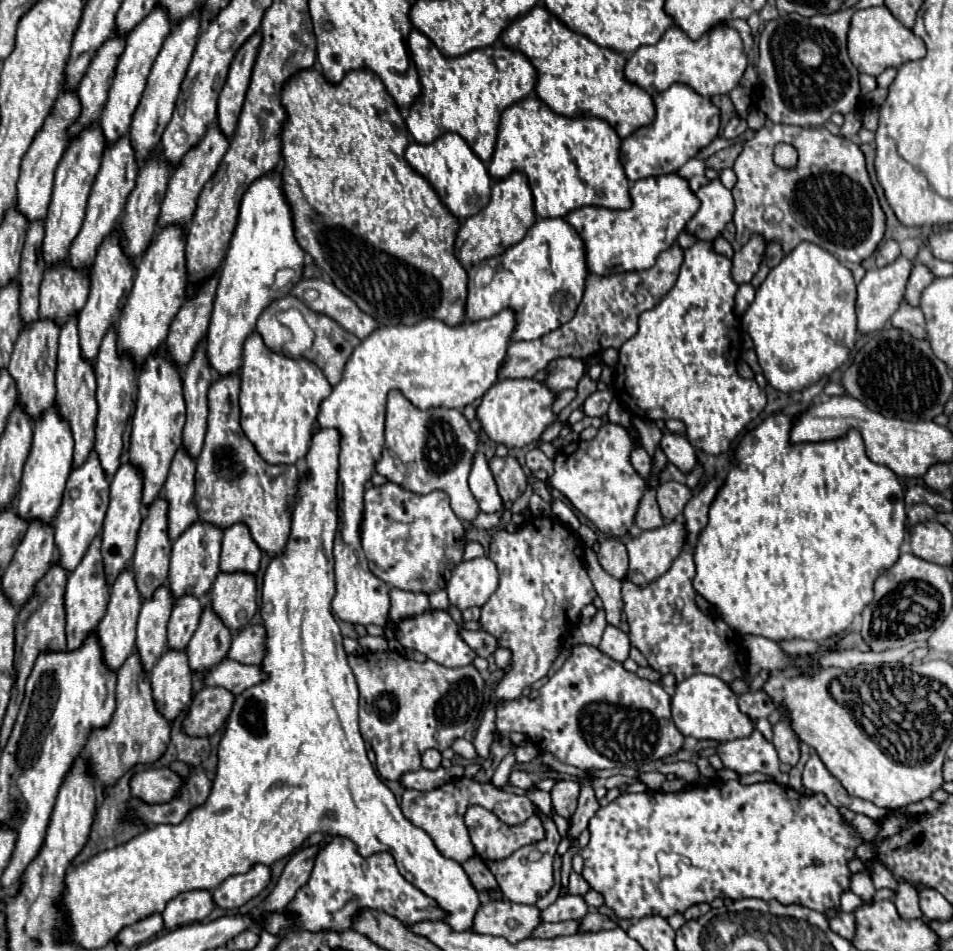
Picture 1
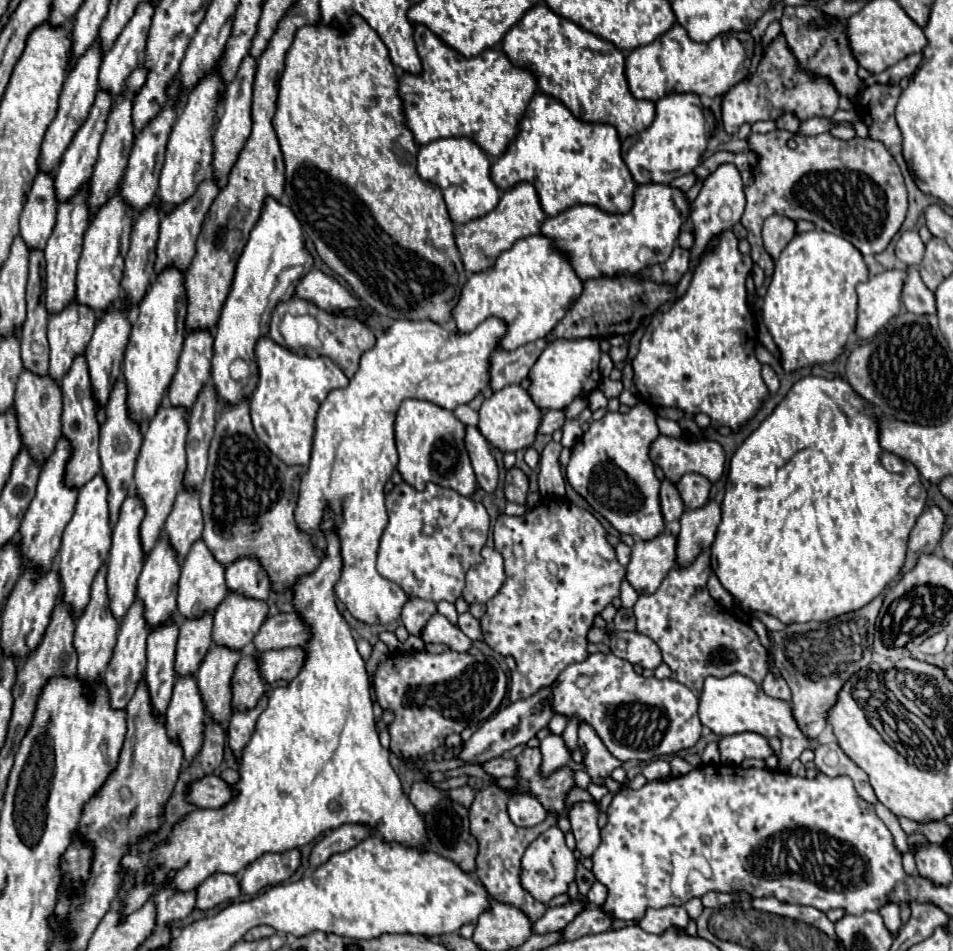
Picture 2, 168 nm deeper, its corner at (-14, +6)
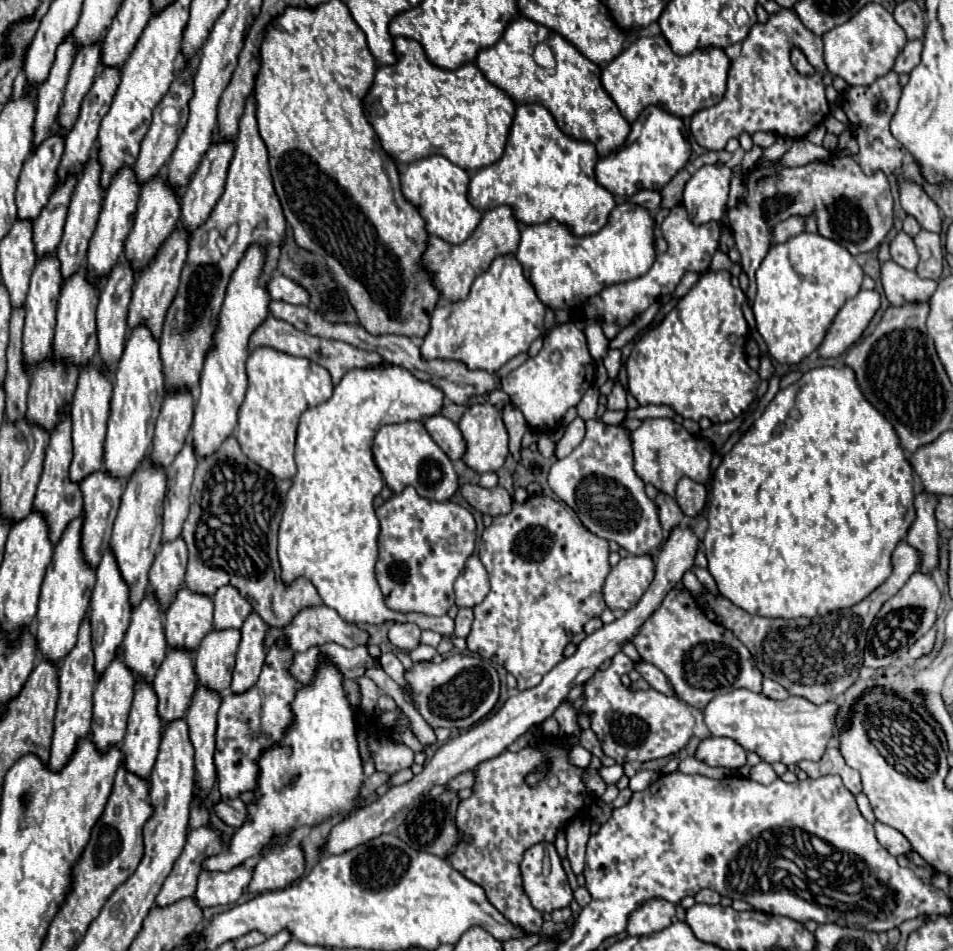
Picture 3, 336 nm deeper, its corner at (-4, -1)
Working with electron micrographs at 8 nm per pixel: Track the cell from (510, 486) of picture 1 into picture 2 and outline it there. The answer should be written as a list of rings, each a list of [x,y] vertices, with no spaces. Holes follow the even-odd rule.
[[[519,467],[507,469],[507,475],[505,475],[505,497],[509,501],[515,501],[515,503],[525,503],[527,491],[529,491],[527,475]]]

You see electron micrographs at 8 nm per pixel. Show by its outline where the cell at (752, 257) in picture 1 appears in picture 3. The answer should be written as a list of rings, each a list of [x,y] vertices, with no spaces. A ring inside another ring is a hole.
[[[791,216],[789,220],[783,220],[773,230],[773,244],[787,242],[789,238],[801,234],[805,230],[805,218],[803,216]]]

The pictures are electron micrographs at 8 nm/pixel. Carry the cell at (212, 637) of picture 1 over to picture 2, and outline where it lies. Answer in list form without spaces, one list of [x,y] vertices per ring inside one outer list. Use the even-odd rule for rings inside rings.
[[[211,645],[207,657],[201,661],[197,671],[197,685],[203,701],[209,705],[211,715],[223,721],[231,713],[231,675],[243,653],[225,645]]]

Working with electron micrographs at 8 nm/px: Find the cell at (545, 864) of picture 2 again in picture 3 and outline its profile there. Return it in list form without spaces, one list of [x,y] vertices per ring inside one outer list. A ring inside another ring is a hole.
[[[553,844],[531,846],[521,862],[523,888],[531,904],[541,912],[553,912],[567,908],[573,900],[567,876]]]

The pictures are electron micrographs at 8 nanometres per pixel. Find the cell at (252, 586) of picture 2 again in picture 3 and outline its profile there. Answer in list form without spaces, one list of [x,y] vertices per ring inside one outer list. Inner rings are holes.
[[[233,586],[219,588],[217,594],[213,596],[213,602],[215,602],[215,620],[213,620],[215,630],[241,628],[247,614],[253,610],[251,604]]]

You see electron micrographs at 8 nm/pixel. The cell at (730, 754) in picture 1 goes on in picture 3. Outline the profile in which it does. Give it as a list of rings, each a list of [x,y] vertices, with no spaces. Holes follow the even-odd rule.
[[[709,736],[697,746],[695,758],[705,762],[707,766],[723,766],[735,770],[745,764],[745,750],[731,738]]]

